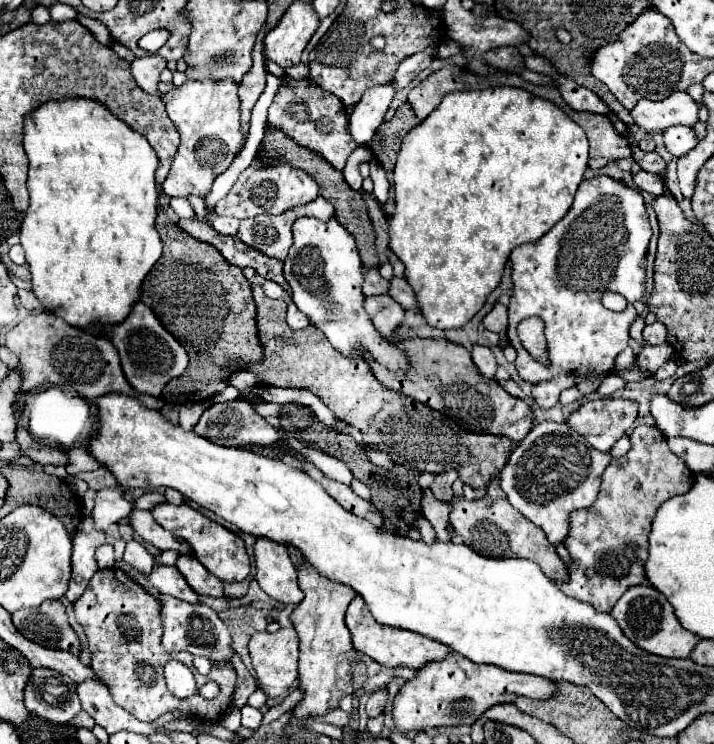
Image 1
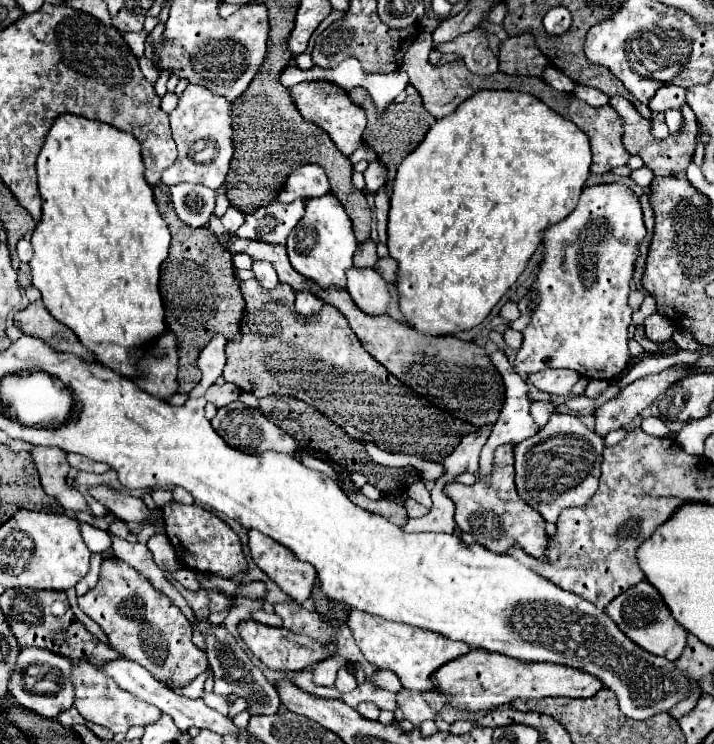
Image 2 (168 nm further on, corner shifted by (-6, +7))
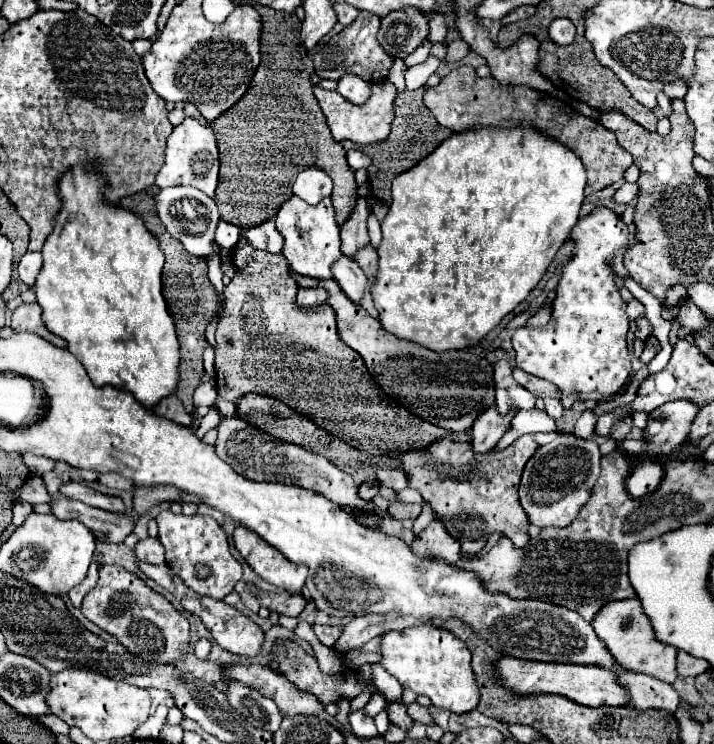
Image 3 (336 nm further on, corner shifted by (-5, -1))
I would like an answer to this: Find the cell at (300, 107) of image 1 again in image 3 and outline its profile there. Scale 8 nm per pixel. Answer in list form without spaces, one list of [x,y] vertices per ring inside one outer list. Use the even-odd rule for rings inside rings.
[[[379,81],[379,83],[373,83],[371,85],[371,97],[367,99],[365,105],[351,105],[347,103],[337,91],[325,91],[321,87],[315,87],[315,97],[319,101],[319,107],[323,109],[325,117],[327,117],[327,125],[333,133],[333,137],[337,141],[343,141],[343,139],[349,139],[353,143],[377,143],[377,141],[383,141],[387,135],[389,135],[389,129],[391,129],[391,121],[395,117],[395,111],[393,111],[393,99],[395,99],[395,85],[391,81]]]

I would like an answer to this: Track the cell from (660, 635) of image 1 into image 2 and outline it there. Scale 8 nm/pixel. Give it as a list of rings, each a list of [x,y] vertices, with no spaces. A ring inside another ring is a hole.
[[[642,581],[634,587],[630,587],[628,591],[624,591],[622,595],[618,595],[616,599],[612,599],[612,603],[606,607],[606,613],[616,621],[616,625],[642,649],[654,653],[654,655],[662,655],[670,661],[678,659],[686,647],[686,629],[680,627],[680,623],[676,623],[676,619],[670,615],[670,609],[666,607],[662,595],[658,593],[658,589],[654,585],[650,585],[648,581]]]

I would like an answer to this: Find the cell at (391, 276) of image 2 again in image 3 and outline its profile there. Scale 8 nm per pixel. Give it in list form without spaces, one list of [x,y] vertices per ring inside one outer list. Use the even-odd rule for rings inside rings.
[[[365,245],[363,249],[359,249],[355,255],[353,255],[355,263],[363,269],[363,273],[367,275],[369,283],[375,281],[375,271],[377,271],[377,251],[371,247],[371,245]]]

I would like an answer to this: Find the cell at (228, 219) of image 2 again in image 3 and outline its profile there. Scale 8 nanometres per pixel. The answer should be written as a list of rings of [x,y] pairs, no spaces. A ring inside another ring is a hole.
[[[221,221],[221,223],[217,225],[215,241],[219,243],[221,249],[231,249],[231,247],[237,245],[237,241],[239,241],[239,233],[241,233],[241,229],[239,229],[237,225],[231,225],[231,223]]]

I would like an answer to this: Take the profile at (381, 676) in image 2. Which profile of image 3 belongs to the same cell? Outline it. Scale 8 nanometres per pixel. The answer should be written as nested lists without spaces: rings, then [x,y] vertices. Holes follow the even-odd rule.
[[[375,693],[373,697],[371,697],[371,701],[365,705],[365,709],[363,709],[363,713],[365,715],[369,715],[369,717],[377,717],[383,709],[385,709],[385,699],[383,699],[383,695],[381,693]]]

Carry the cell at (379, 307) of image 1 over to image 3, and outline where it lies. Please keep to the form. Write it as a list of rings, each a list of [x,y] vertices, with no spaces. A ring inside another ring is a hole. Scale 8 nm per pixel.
[[[341,255],[341,257],[335,261],[335,265],[331,267],[331,271],[333,271],[335,281],[337,281],[337,283],[341,285],[341,289],[345,291],[345,295],[347,295],[351,301],[359,303],[359,299],[363,297],[363,291],[365,291],[365,287],[367,287],[367,277],[363,275],[363,271],[359,271],[359,265],[357,265],[353,259]]]

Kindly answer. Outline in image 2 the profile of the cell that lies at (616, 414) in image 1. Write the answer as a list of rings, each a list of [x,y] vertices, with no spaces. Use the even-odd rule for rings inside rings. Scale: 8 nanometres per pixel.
[[[666,369],[658,375],[650,375],[630,383],[620,391],[616,399],[604,403],[594,411],[594,433],[602,437],[610,431],[626,427],[634,421],[634,417],[638,417],[646,407],[650,407],[660,393],[664,393],[672,383],[680,381],[682,377],[684,371]]]

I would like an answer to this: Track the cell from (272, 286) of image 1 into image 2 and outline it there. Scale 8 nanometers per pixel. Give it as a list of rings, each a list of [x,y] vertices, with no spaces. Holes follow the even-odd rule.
[[[254,261],[252,271],[256,273],[256,279],[260,281],[260,285],[264,289],[272,289],[272,287],[276,287],[280,283],[278,275],[276,275],[276,269],[266,261]]]

